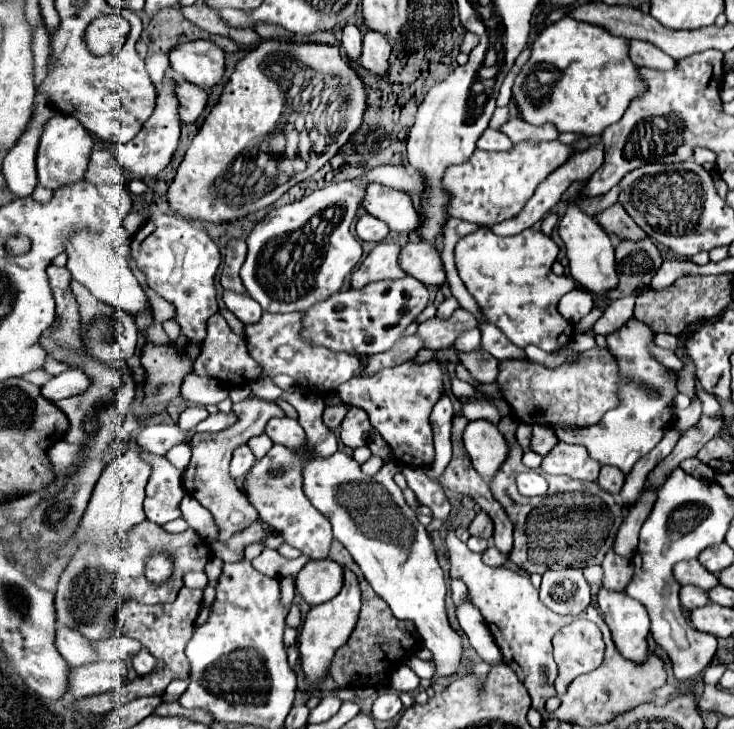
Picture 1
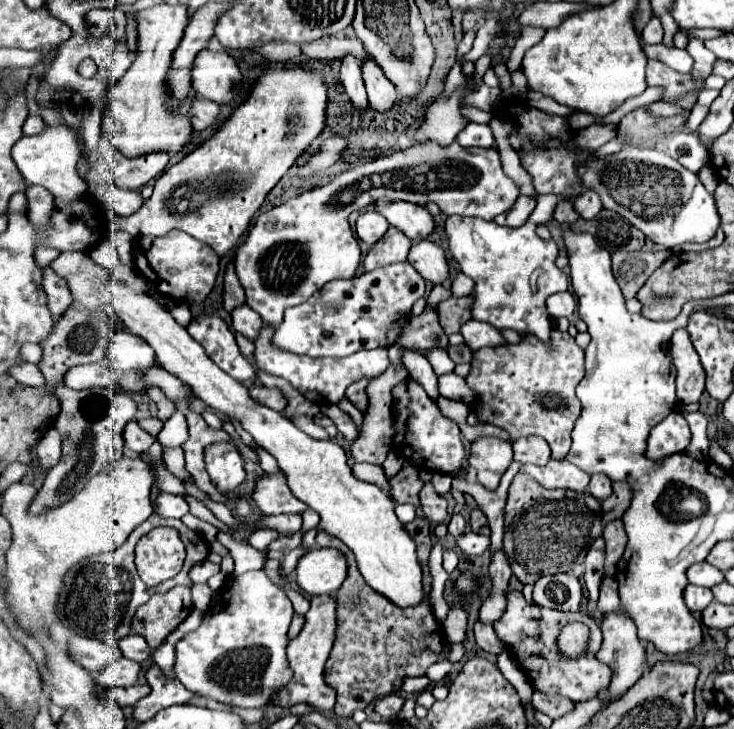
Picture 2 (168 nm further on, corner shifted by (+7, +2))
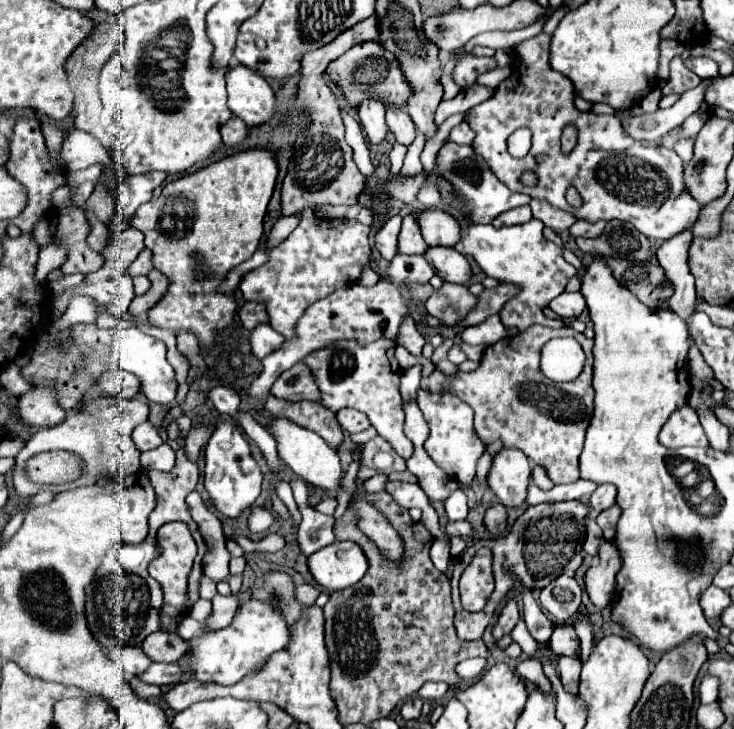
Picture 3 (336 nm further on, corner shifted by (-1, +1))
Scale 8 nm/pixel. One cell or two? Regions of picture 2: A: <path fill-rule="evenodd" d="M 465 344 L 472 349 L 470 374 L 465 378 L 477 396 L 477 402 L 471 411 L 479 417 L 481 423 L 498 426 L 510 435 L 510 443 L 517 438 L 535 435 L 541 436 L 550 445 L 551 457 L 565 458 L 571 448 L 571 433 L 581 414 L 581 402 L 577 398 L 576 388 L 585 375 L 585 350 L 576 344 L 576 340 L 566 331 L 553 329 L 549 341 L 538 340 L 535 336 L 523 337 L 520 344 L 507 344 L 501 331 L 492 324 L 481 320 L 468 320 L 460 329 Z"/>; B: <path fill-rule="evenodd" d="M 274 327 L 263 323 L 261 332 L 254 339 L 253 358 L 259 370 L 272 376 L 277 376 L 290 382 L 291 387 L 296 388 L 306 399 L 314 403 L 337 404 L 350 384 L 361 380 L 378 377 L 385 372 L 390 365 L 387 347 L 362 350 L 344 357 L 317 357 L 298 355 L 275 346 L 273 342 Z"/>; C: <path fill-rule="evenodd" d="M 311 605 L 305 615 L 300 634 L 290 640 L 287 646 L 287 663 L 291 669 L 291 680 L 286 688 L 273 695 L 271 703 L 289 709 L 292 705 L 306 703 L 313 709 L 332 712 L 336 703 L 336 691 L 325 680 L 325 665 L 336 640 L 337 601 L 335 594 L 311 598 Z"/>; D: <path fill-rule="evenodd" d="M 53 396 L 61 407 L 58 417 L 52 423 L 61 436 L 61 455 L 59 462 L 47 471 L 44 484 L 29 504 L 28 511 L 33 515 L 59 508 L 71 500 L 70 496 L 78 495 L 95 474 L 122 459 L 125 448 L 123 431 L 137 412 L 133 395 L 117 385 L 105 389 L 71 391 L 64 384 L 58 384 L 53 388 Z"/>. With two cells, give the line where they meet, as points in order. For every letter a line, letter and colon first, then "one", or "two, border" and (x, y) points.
A: two, border (505, 343), (493, 347), (480, 347), (473, 351)
B: one
C: one
D: one

